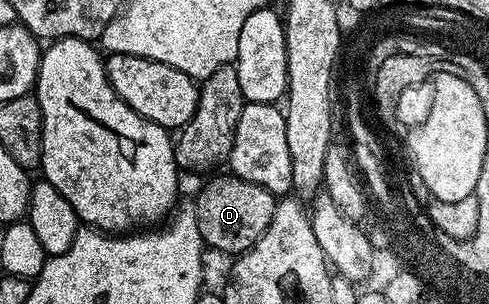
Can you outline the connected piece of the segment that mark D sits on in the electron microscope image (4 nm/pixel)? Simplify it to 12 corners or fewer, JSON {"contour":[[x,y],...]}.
{"contour":[[212,178],[194,209],[205,247],[239,256],[266,232],[277,195]]}

